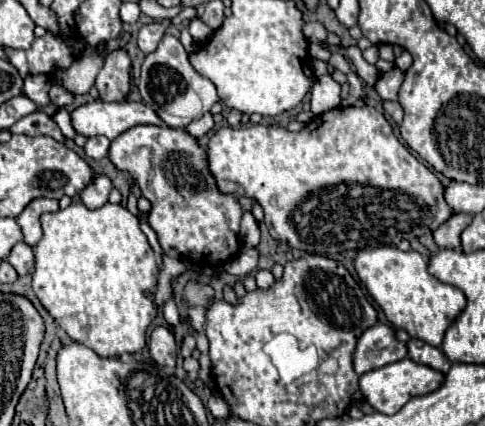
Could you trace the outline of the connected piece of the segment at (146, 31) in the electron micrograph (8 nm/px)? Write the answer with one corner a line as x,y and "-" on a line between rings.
147,23
137,33
137,45
143,53
155,51
161,39
163,39
163,29
159,23

